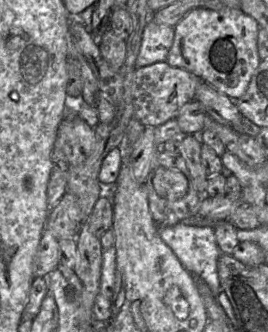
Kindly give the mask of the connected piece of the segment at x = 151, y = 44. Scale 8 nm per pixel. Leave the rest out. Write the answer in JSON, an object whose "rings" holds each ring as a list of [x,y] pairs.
{"rings":[[[150,17],[143,31],[135,67],[140,68],[156,62],[166,61],[173,40],[174,28],[158,24]]]}

